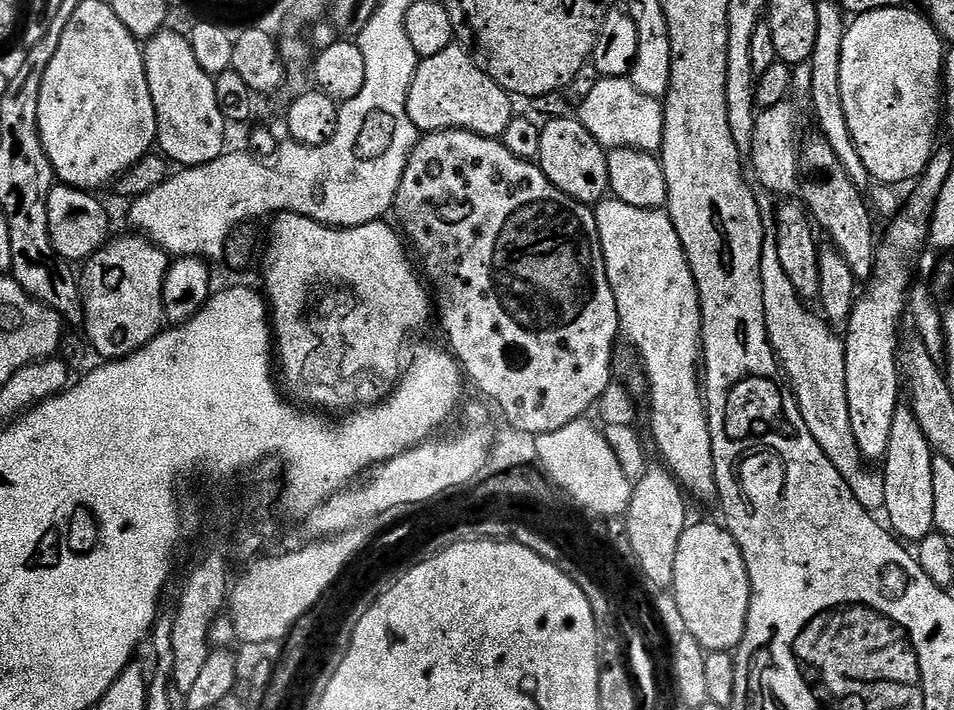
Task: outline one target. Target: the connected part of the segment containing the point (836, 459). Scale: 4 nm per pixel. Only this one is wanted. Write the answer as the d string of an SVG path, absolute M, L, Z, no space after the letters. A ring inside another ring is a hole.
M775 235L764 237L764 253L762 254L762 306L766 318L766 334L770 346L774 350L776 359L780 362L783 375L792 389L792 395L798 402L798 410L802 414L802 422L806 422L806 430L814 434L814 442L822 446L822 454L834 462L834 470L842 474L846 486L850 486L850 494L858 498L863 508L869 510L883 509L886 498L886 486L883 475L879 471L871 472L864 455L858 450L858 441L854 438L854 429L850 427L850 406L846 402L846 354L844 353L843 339L837 329L824 319L823 315L808 312L809 305L801 300L800 295L790 286L790 278L786 269L782 267L782 258L778 256Z

